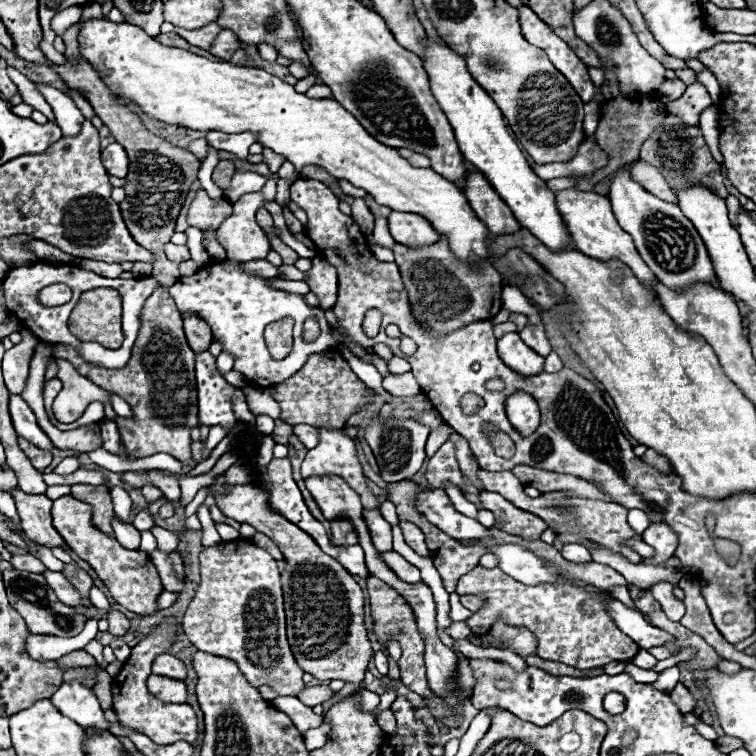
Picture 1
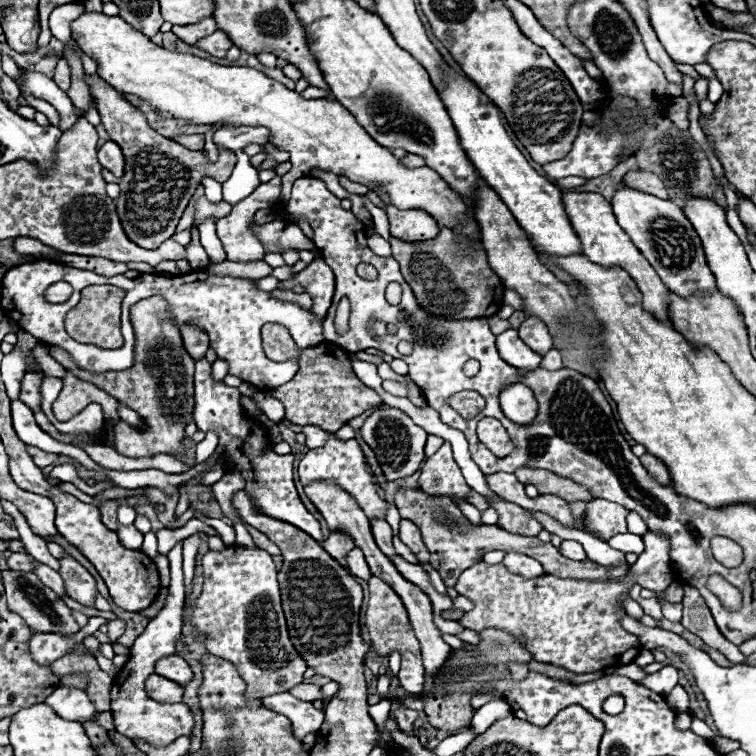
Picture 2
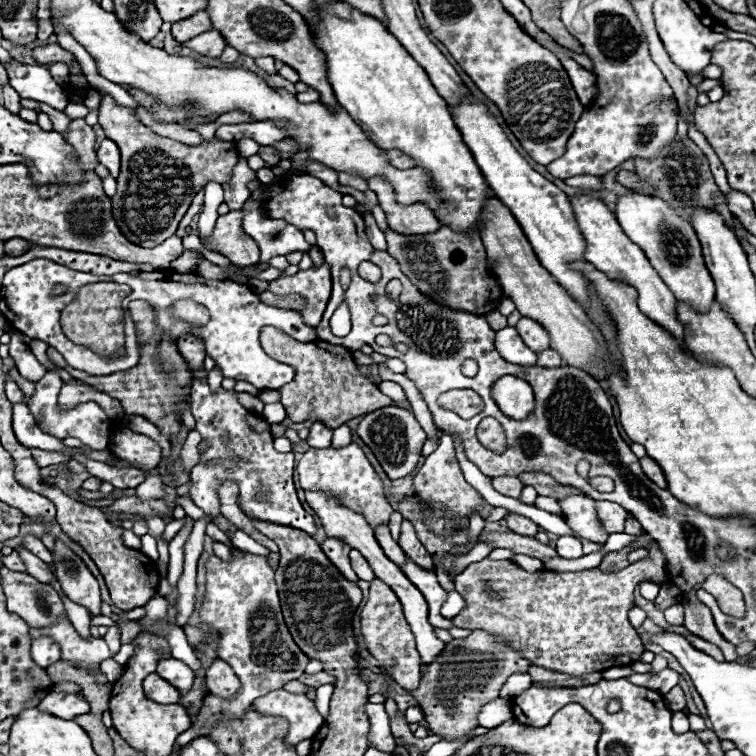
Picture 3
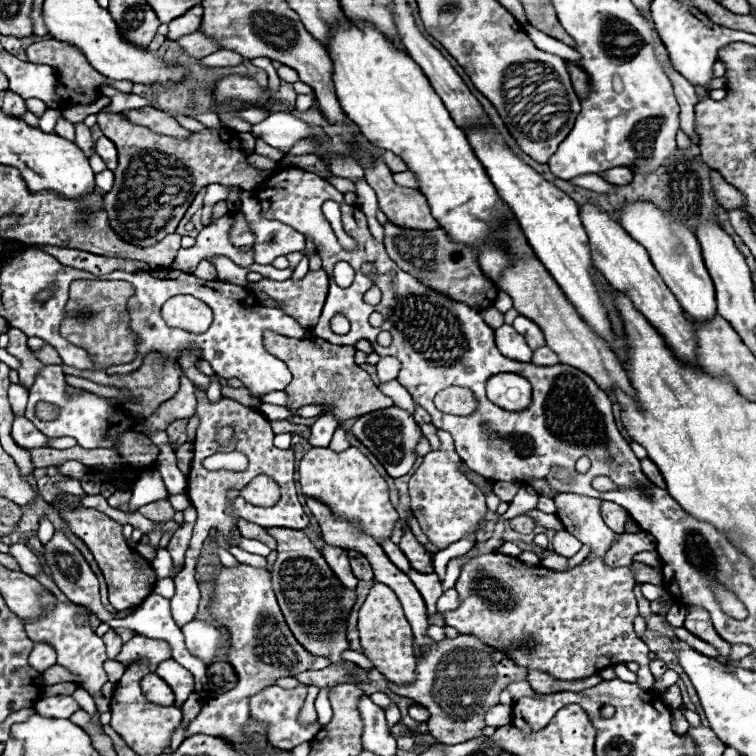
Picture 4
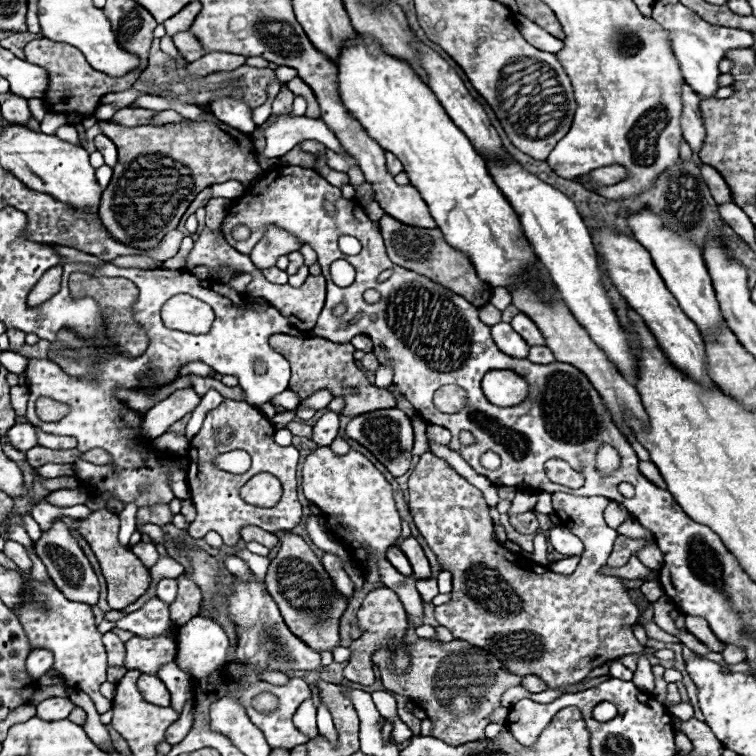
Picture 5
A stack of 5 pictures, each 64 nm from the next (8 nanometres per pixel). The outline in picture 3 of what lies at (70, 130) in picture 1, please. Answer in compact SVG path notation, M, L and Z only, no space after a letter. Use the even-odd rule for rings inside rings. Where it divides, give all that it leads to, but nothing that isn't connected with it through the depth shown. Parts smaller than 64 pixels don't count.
M16 60L8 66L8 76L12 88L22 96L36 102L50 104L52 108L64 112L68 106L68 96L64 88L54 82L50 72L42 66L26 66Z

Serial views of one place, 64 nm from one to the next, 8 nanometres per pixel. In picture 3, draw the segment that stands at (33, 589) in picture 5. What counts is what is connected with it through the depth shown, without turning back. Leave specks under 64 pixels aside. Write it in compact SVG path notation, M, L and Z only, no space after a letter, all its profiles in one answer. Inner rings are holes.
M58 622L50 628L30 628L30 636L32 638L40 638L40 636L52 636L60 648L62 648L62 660L70 660L80 664L86 670L94 670L96 674L100 674L98 664L106 658L112 658L108 644L100 638L90 638L84 640L70 622Z

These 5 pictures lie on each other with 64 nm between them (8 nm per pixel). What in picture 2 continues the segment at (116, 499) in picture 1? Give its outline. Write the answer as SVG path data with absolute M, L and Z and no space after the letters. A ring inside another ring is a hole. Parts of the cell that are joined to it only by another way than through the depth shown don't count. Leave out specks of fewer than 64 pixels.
M126 497L117 499L119 503L119 509L117 519L122 525L130 525L134 523L136 518L136 511L134 508L126 503Z

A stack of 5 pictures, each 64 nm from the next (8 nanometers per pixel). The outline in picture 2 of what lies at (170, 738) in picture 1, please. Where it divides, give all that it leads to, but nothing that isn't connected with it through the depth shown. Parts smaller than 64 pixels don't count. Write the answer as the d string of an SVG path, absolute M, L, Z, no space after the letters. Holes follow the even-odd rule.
M176 544L170 554L170 588L168 588L168 600L166 606L160 610L160 614L146 626L146 630L136 638L136 642L130 646L130 658L122 666L120 674L114 678L114 692L112 694L112 716L116 724L116 732L134 738L144 738L156 748L164 748L172 744L180 736L192 738L194 728L194 716L186 704L162 704L152 698L148 698L144 690L146 678L154 672L156 660L164 656L172 656L176 652L174 644L180 638L182 630L182 608L184 608L184 572L182 572L182 544Z

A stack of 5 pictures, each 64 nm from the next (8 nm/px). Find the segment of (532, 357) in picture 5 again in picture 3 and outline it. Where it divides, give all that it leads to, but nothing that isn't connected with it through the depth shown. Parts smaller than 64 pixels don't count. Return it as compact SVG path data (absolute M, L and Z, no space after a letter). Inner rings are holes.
M548 348L548 350L538 354L538 364L548 366L548 368L558 368L558 366L562 366L562 358L560 358L560 354L556 350Z

